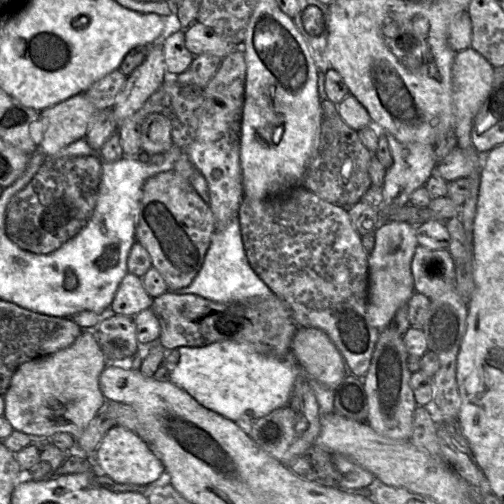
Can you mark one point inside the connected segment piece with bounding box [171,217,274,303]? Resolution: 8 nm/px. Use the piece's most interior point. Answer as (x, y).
(226, 276)

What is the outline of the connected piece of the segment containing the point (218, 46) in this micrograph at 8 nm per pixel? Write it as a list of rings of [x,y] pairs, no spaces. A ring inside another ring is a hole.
[[[197,21],[185,29],[185,46],[194,56],[212,54],[221,59],[239,48],[237,44],[225,40],[212,28]]]

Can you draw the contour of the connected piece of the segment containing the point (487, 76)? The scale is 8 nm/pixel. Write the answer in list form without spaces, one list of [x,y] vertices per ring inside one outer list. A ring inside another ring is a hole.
[[[474,48],[457,52],[452,67],[453,108],[455,113],[454,135],[456,147],[468,150],[472,147],[471,130],[473,121],[488,97],[493,83],[494,67]]]

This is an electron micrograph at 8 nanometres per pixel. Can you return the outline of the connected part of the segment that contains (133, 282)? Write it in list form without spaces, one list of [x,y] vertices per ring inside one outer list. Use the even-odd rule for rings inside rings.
[[[128,272],[115,293],[110,309],[116,315],[135,316],[150,308],[153,299],[146,292],[142,278]]]

